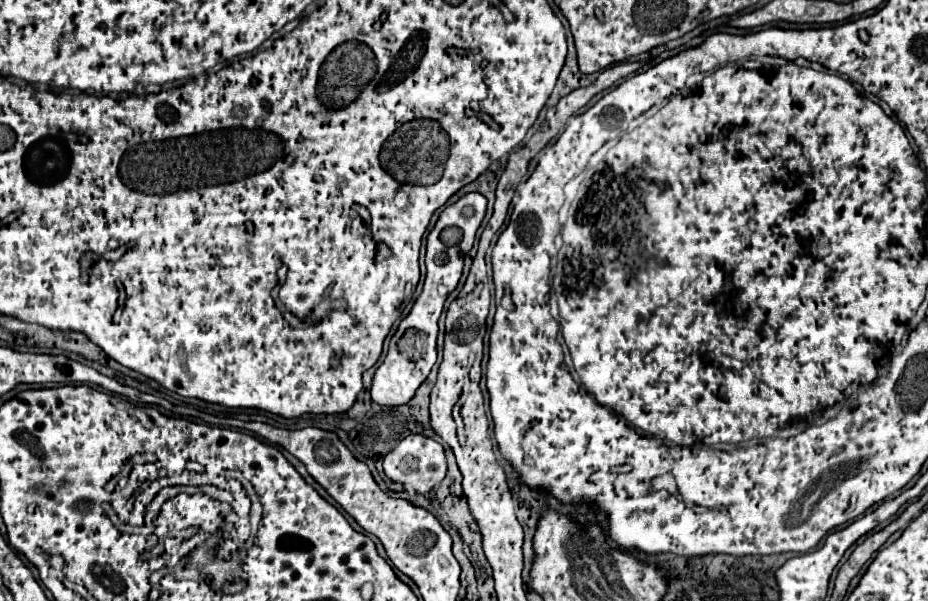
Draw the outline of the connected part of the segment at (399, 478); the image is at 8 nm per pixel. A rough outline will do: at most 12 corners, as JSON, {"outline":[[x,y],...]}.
{"outline":[[411,434],[383,458],[383,472],[425,496],[445,478],[443,446]]}

